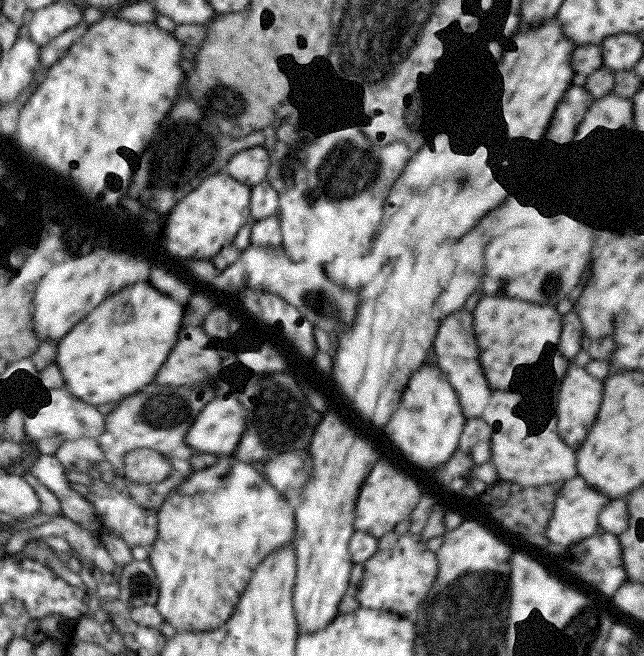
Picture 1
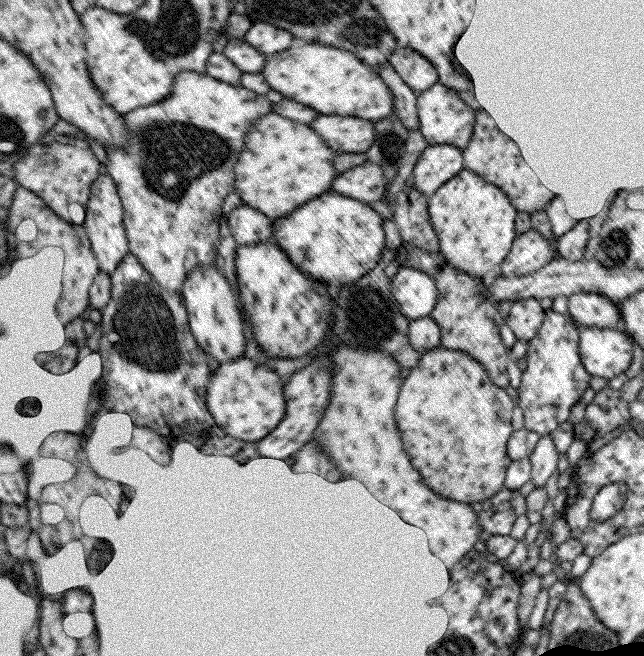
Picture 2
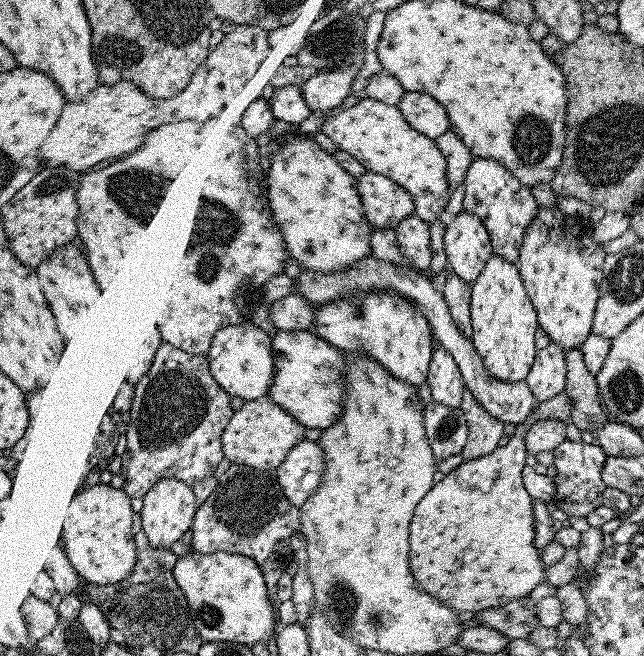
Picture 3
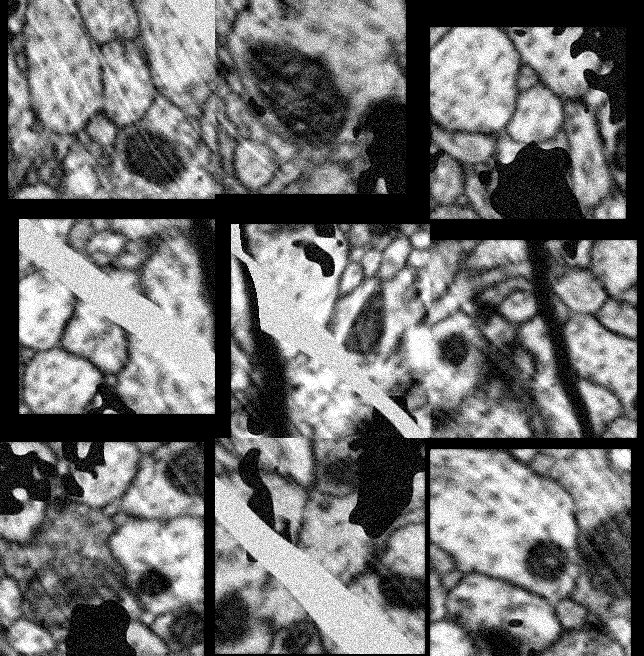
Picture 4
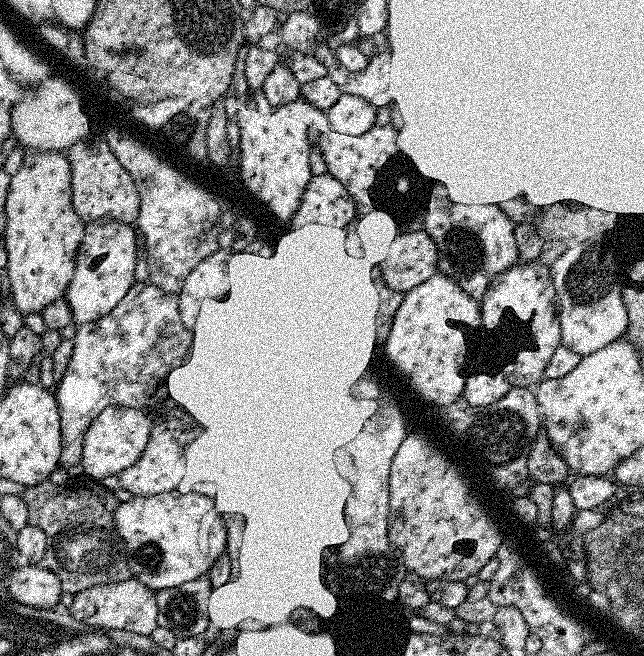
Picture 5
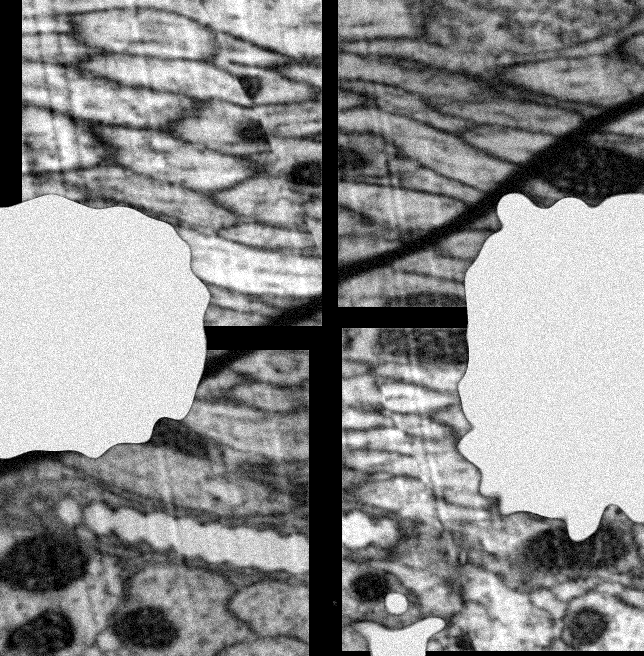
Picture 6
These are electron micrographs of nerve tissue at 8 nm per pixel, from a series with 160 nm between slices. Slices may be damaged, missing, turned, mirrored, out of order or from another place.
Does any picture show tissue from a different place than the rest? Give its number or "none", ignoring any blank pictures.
6

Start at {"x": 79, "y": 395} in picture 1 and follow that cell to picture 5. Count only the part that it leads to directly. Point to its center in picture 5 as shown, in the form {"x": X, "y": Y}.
{"x": 432, "y": 342}

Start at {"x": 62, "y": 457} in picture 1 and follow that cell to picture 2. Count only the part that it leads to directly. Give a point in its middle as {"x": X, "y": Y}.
{"x": 525, "y": 319}

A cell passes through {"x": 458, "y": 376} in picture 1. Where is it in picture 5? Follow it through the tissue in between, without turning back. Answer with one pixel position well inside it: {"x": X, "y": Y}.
{"x": 105, "y": 270}

